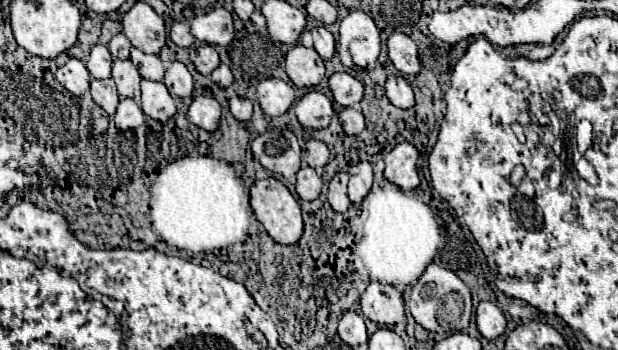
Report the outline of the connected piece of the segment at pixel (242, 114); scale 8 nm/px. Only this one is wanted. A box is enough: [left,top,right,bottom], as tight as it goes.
[229,97,253,121]

